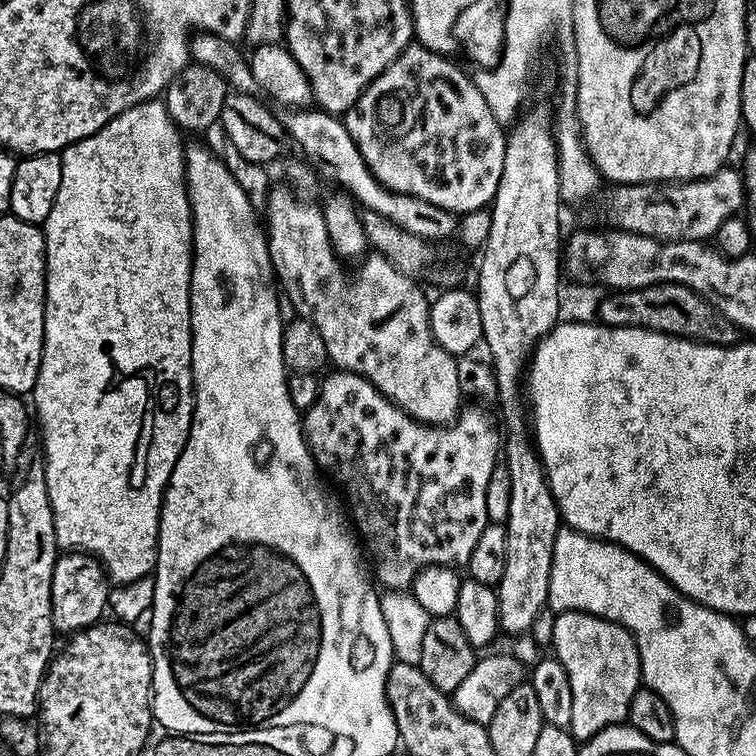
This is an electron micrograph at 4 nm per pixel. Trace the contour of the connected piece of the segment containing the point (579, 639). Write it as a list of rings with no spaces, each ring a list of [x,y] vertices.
[[[562,612],[552,622],[555,659],[566,666],[574,703],[570,705],[570,731],[577,742],[590,739],[607,728],[623,725],[630,702],[642,686],[640,651],[634,638],[620,624],[588,612]]]

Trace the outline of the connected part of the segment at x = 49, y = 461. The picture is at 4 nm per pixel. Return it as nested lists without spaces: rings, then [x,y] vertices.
[[[153,98],[144,100],[141,104],[130,106],[122,114],[118,114],[102,130],[74,142],[70,147],[60,153],[62,162],[62,186],[58,186],[58,198],[54,198],[54,206],[50,210],[48,217],[44,219],[42,231],[44,233],[44,261],[46,270],[46,286],[44,287],[44,353],[40,359],[40,369],[38,378],[33,386],[30,399],[36,403],[34,416],[40,419],[40,424],[44,427],[44,477],[46,486],[50,494],[50,502],[54,510],[54,526],[56,527],[56,542],[61,549],[75,550],[77,552],[87,552],[90,556],[95,556],[104,565],[108,579],[113,585],[119,586],[129,584],[135,580],[142,579],[143,576],[152,576],[156,566],[156,547],[160,541],[160,507],[164,505],[164,491],[168,489],[168,479],[182,454],[185,442],[188,441],[188,431],[192,425],[192,323],[190,322],[190,274],[192,273],[192,211],[188,201],[188,187],[184,181],[184,149],[185,141],[180,141],[182,137],[181,129],[176,127],[175,122],[170,118],[168,108],[164,105],[163,99]]]

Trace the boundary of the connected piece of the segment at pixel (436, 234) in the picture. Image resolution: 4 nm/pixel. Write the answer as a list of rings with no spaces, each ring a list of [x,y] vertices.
[[[284,110],[279,113],[287,139],[300,147],[299,155],[321,177],[329,176],[347,195],[356,201],[361,209],[382,214],[382,218],[390,218],[390,222],[402,226],[409,234],[418,234],[418,238],[429,242],[444,240],[455,233],[458,228],[457,213],[446,210],[442,206],[434,206],[434,202],[426,202],[417,196],[395,192],[386,187],[368,169],[368,163],[362,158],[354,138],[350,138],[348,127],[339,115],[323,110]]]

